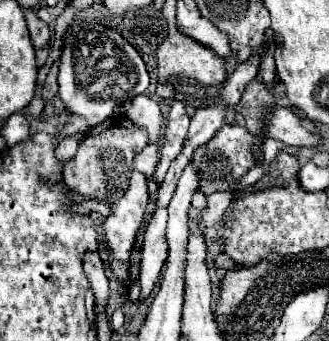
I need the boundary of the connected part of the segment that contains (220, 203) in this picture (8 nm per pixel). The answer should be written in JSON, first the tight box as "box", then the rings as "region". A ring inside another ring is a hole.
{"box":[201,190,233,228],"region":[[[221,190],[221,192],[215,192],[215,194],[207,196],[207,200],[209,200],[209,206],[207,206],[205,212],[201,212],[201,224],[205,228],[211,228],[223,218],[225,210],[229,208],[229,204],[233,200],[233,194]]]}

